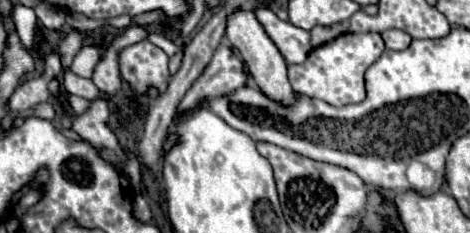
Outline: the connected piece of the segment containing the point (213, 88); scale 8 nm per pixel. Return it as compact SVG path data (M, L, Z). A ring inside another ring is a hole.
M219 45L211 59L211 65L205 67L203 75L187 91L183 103L179 103L177 113L191 111L201 101L207 101L215 95L229 95L235 91L235 87L241 87L247 81L251 81L251 75L243 69L241 57L235 55L229 45Z

